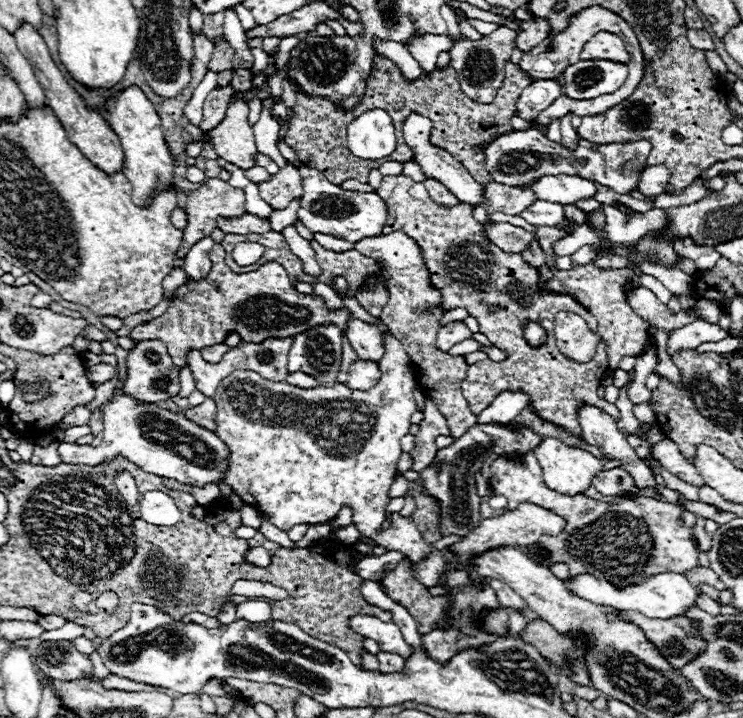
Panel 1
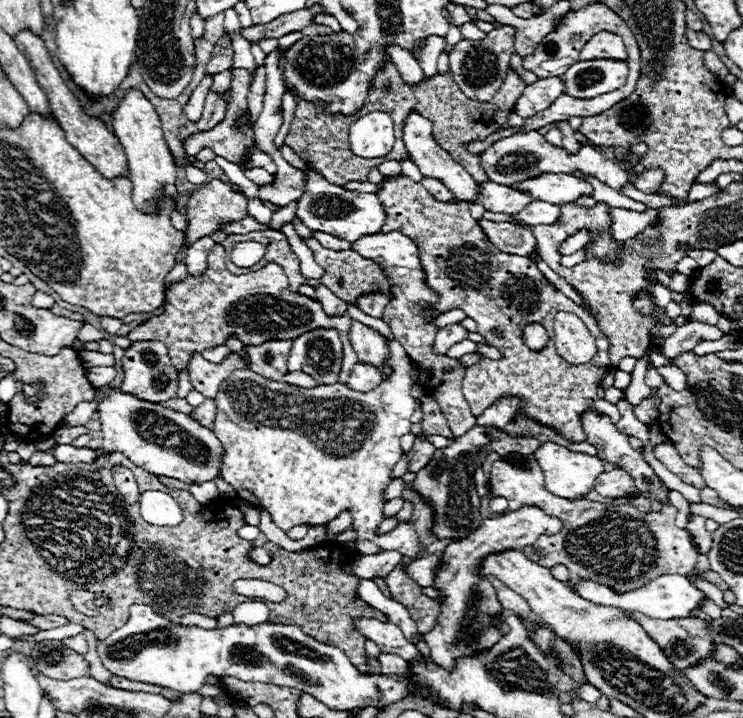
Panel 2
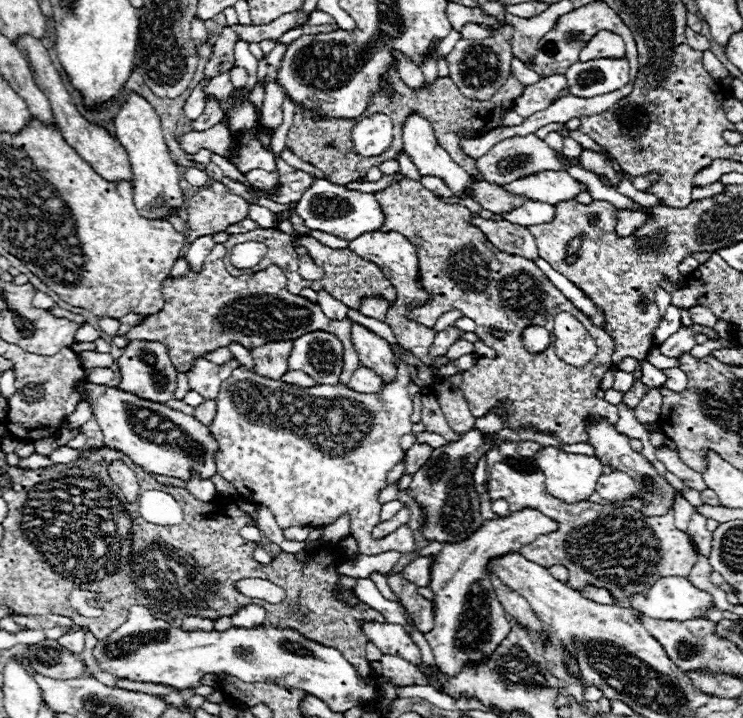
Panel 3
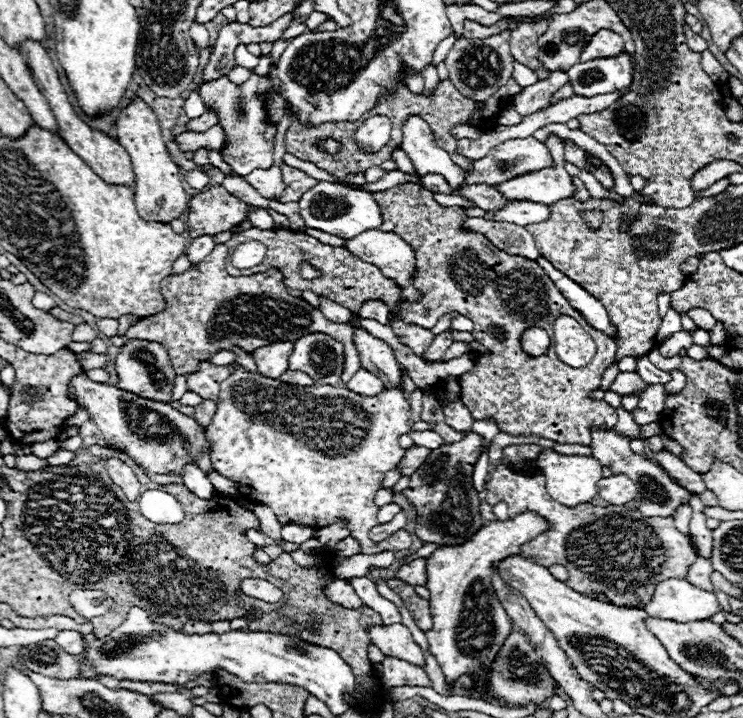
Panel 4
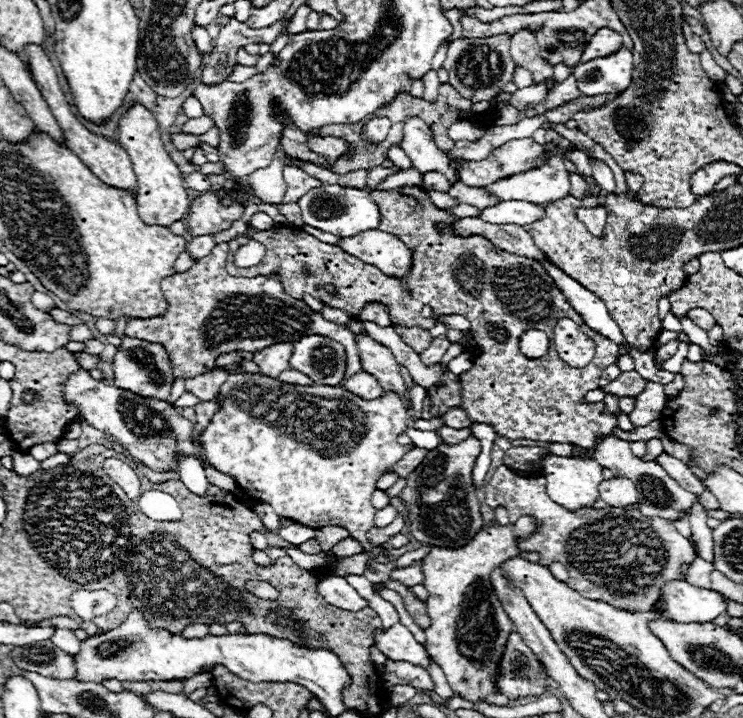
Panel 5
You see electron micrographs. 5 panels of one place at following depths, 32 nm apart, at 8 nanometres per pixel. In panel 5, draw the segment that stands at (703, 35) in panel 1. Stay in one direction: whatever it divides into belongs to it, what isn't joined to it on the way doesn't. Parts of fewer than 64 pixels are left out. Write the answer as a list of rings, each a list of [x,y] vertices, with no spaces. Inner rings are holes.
[[[682,22],[682,34],[684,34],[684,38],[686,38],[686,46],[688,46],[688,50],[692,50],[694,54],[700,54],[702,50],[706,50],[704,42],[700,40],[700,36],[692,34],[692,30],[690,30],[690,26],[688,26],[686,22]]]

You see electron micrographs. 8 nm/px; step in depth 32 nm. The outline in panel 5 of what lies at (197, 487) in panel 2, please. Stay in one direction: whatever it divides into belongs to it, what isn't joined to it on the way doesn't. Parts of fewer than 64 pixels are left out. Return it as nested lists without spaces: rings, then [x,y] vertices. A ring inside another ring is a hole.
[[[178,454],[178,468],[176,468],[176,472],[178,472],[180,480],[188,486],[188,490],[192,490],[198,496],[206,494],[208,480],[206,480],[204,468],[200,466],[200,462],[194,456]]]

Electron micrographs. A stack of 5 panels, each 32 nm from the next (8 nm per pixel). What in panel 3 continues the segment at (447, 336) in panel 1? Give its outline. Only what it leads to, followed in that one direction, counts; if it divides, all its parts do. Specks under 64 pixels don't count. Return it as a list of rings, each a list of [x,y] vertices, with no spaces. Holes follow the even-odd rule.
[[[448,326],[446,330],[438,332],[438,334],[436,334],[436,338],[434,338],[432,350],[430,350],[432,358],[440,358],[440,356],[444,356],[444,354],[446,354],[446,350],[448,350],[456,340],[458,340],[458,336],[460,336],[460,334],[462,334],[462,330],[454,328],[454,326]]]

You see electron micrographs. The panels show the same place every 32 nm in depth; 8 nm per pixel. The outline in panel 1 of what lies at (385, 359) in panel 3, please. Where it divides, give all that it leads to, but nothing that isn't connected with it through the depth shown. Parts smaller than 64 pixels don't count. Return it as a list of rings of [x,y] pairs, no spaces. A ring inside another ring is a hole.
[[[350,318],[346,336],[348,336],[354,352],[358,354],[358,358],[372,360],[378,364],[380,358],[384,356],[384,338],[376,326]]]

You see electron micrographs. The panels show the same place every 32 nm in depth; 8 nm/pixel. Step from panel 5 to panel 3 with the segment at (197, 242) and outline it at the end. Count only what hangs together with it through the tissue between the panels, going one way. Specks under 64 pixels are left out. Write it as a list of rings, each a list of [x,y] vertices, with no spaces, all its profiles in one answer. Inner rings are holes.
[[[212,236],[196,238],[196,242],[192,242],[192,244],[186,248],[186,252],[184,252],[184,256],[186,256],[188,264],[190,264],[190,270],[200,270],[204,258],[210,254],[212,248],[214,248]]]

